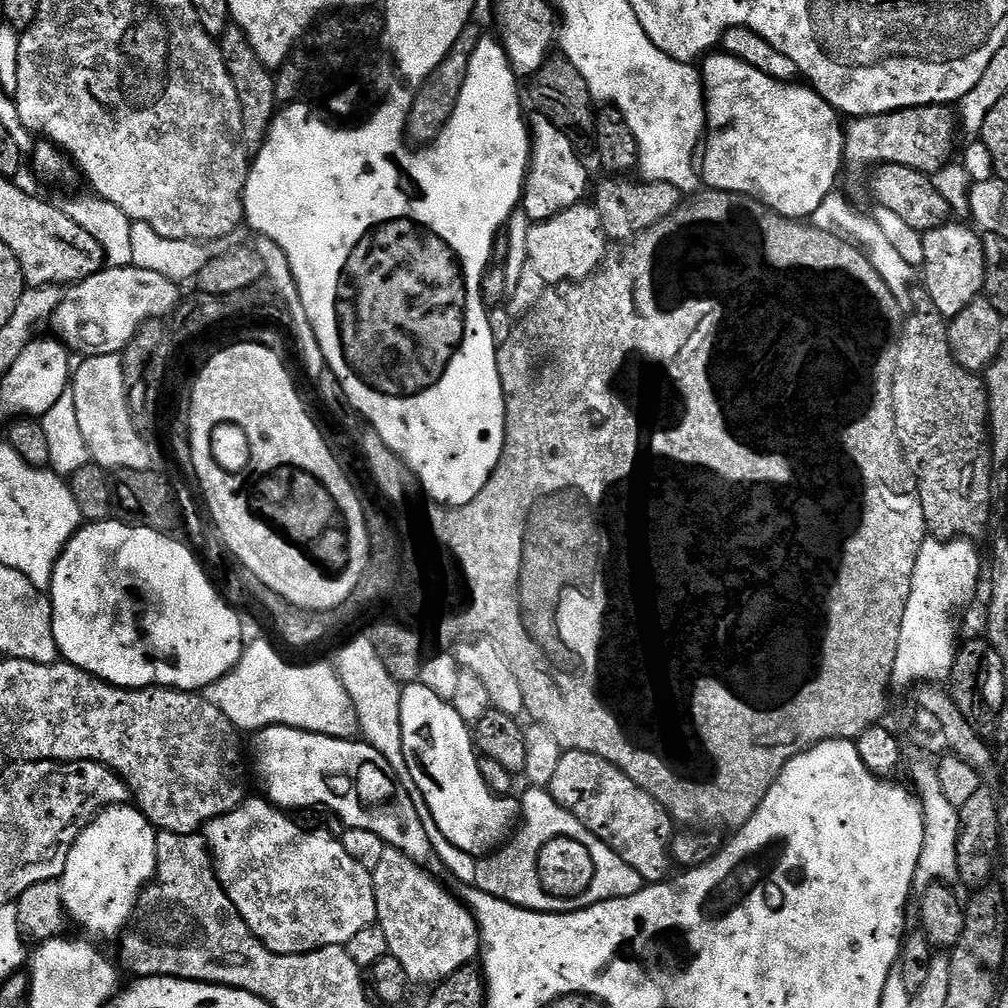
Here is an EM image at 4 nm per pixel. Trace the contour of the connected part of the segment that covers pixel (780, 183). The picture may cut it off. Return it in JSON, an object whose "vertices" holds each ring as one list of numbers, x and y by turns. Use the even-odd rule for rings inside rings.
{"vertices":[[723,50,713,51,703,61,703,64,704,109,708,115,706,139,702,144,702,159,698,164,703,183,705,185,708,184,707,187,713,192,733,192,734,194,742,194,743,196,754,198,758,202,765,204,770,210,787,217,788,220,807,221,818,210,818,206,822,205,823,200,834,192,834,189,837,187,835,186,836,179,840,176,840,168,843,169,845,167,844,134,846,128,842,123,841,113,832,108,830,102,826,102,826,98,819,96,807,83,775,80,770,78,770,74,762,74,762,70,754,70,754,66,746,66,746,62,728,55]]}

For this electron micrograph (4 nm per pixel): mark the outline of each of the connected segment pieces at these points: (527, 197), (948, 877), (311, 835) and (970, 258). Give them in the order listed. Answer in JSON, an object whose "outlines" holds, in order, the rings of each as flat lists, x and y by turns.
{"outlines":[[[536,114,530,120,530,135,532,138,532,159,528,165,528,181,524,184,524,194,522,197,522,211,529,218,529,221,539,222,549,220,558,214,562,214,564,210,570,210,574,205,581,203,585,199,584,196,589,195,590,184,588,188,588,168,580,161,577,145,566,134,562,134,562,130,558,130,558,126,554,126,554,122,550,122,550,118]],[[916,764,912,768,912,784,920,807,924,810,924,841,922,854,916,867,915,887,927,890,933,884,952,882,957,879,956,863,958,862,958,834,960,833,960,813,942,794,942,782,939,771,928,764]],[[245,799,240,807,225,816,214,818,202,829,212,863,216,865,216,877,252,933,271,952,301,956,307,952,317,952,320,948,346,946,354,934,377,923,372,873,350,858,337,837,307,831,297,821,296,825,287,811,277,808,267,799,259,799]],[[949,222,941,228,923,233,923,291,934,302,937,312,945,318,962,314,984,291,984,275,986,274,984,241,979,231,965,224]]]}

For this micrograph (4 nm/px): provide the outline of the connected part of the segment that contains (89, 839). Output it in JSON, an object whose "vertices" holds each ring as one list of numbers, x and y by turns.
{"vertices":[[131,803,98,813,78,834,58,883,67,919,100,940,112,940,129,927,140,894,156,875,157,829]]}

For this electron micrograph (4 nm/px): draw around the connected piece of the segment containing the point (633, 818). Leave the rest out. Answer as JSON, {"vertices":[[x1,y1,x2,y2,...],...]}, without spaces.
{"vertices":[[565,751,558,762,550,793,648,884,659,884,669,879,668,871,674,868,674,821,650,793,628,777,624,769,589,752]]}

